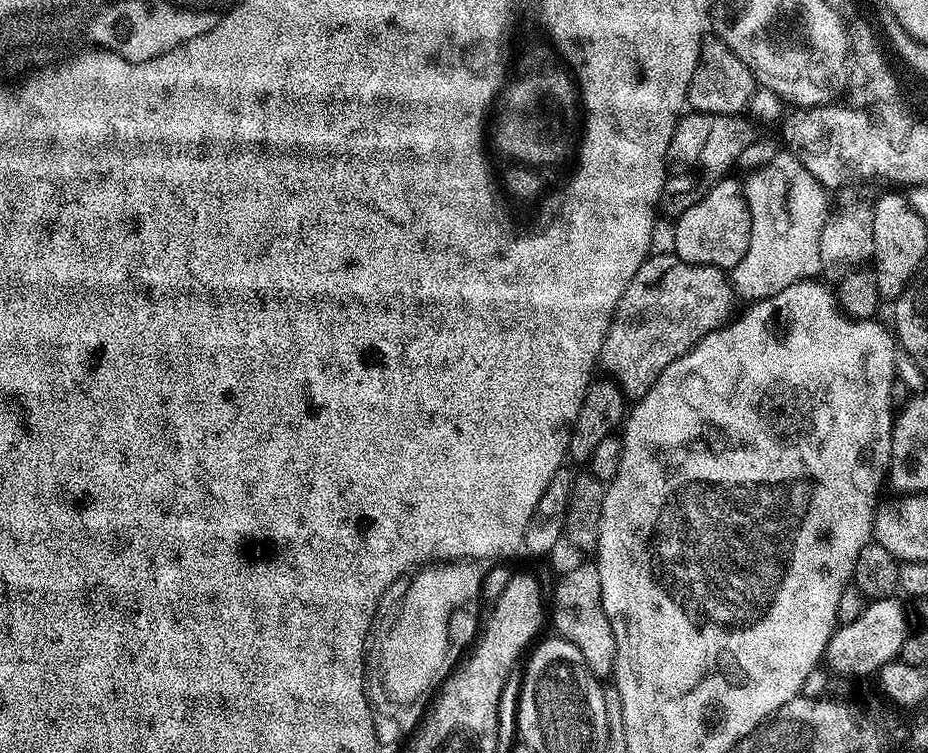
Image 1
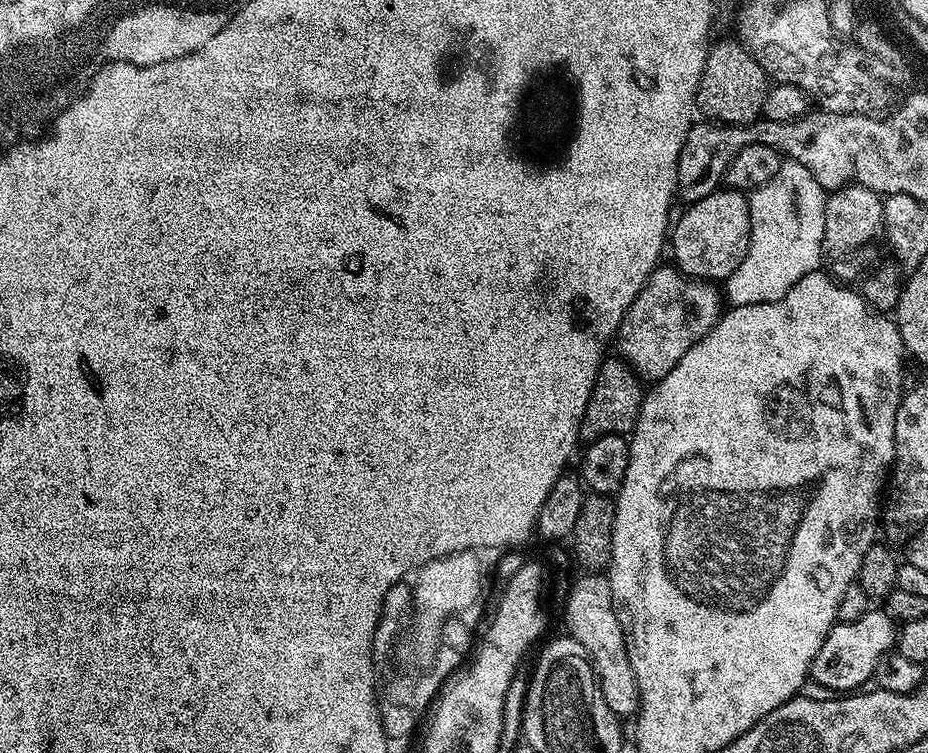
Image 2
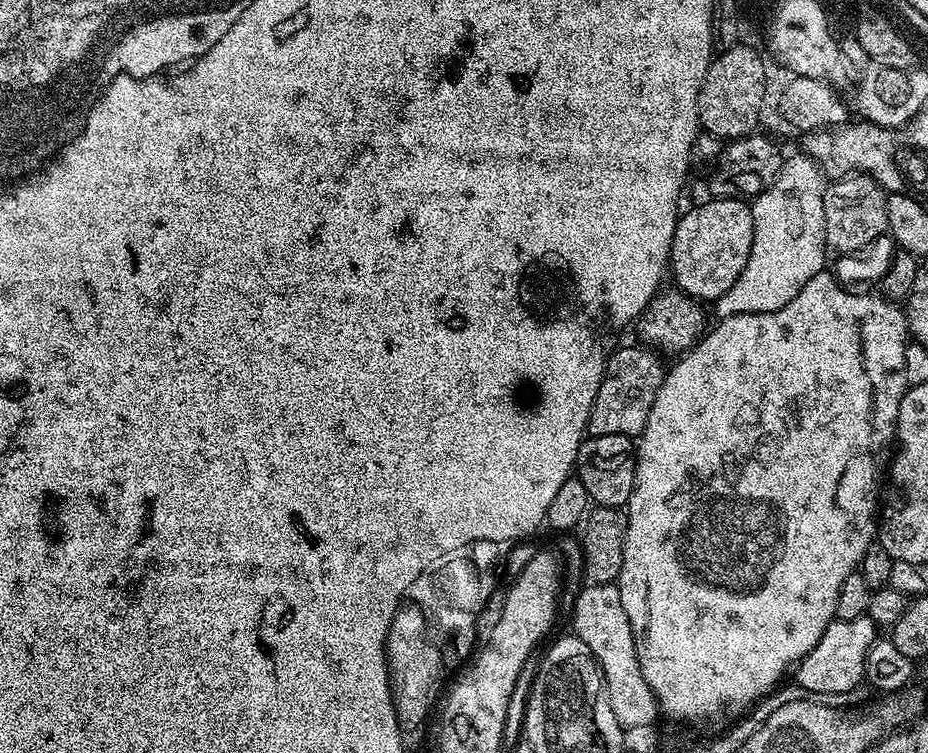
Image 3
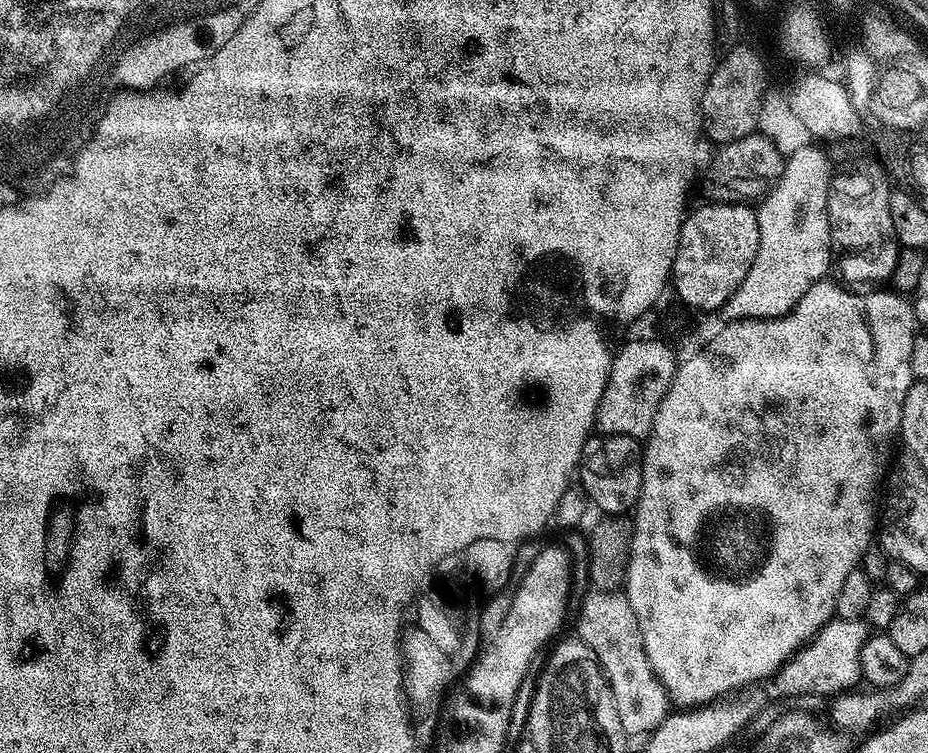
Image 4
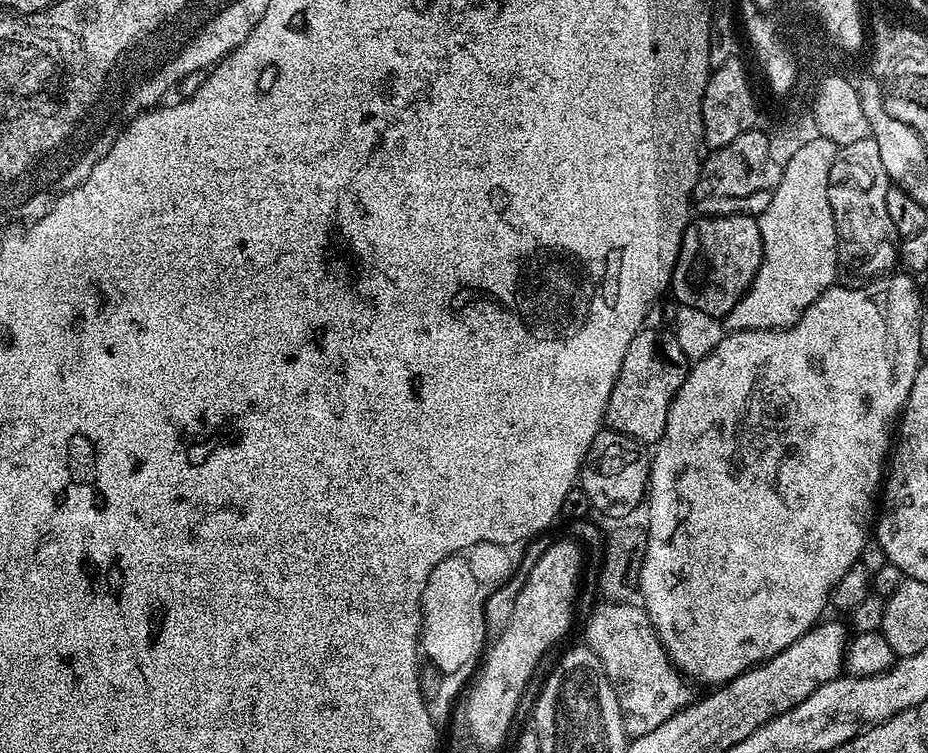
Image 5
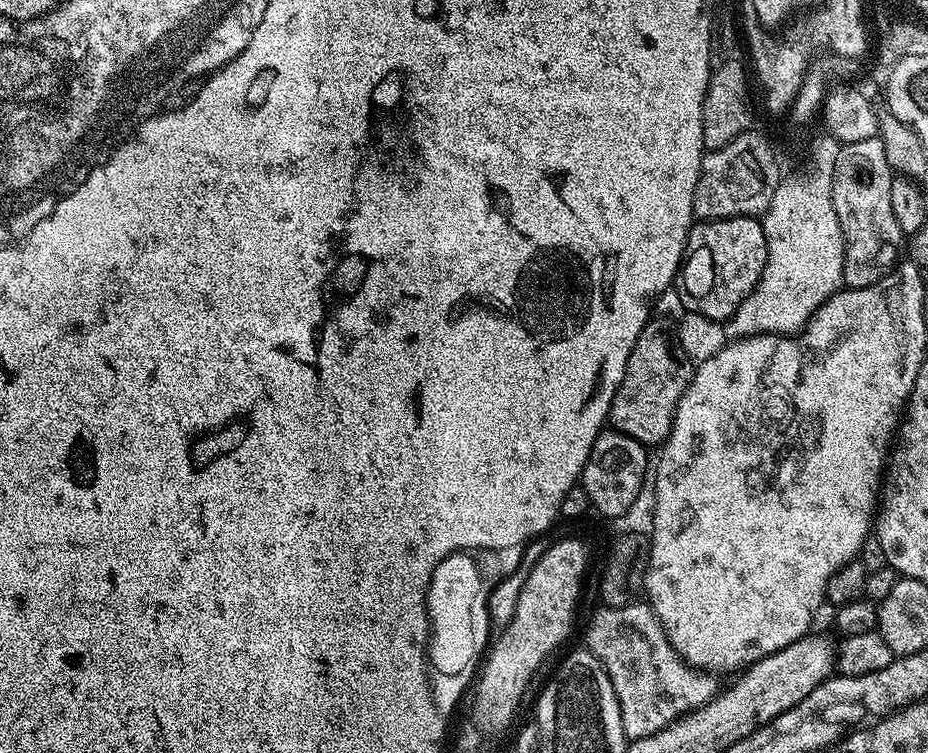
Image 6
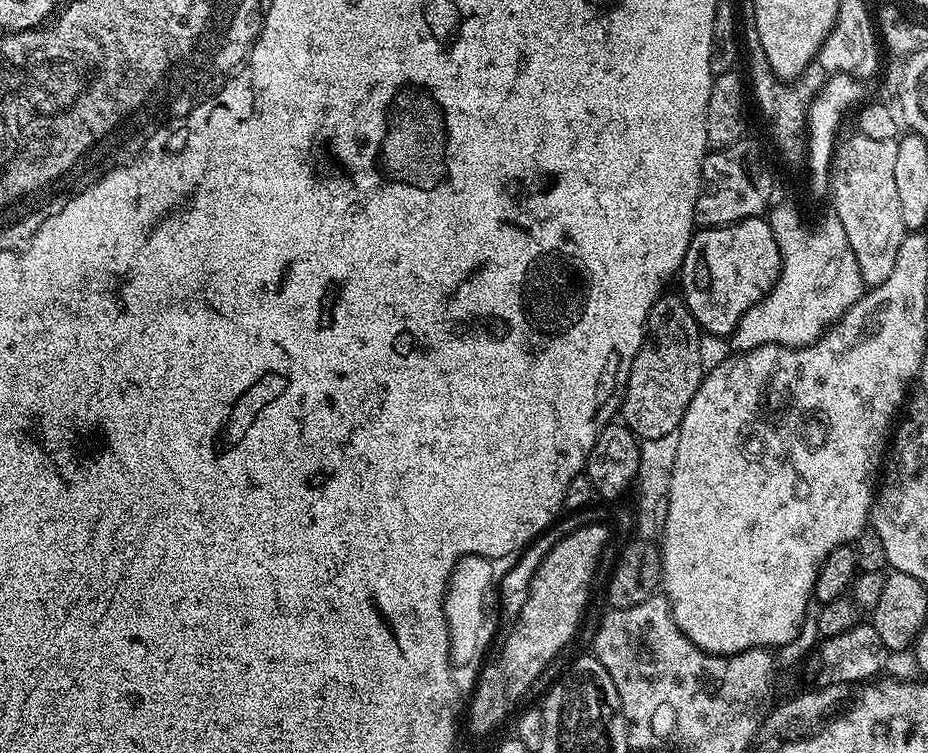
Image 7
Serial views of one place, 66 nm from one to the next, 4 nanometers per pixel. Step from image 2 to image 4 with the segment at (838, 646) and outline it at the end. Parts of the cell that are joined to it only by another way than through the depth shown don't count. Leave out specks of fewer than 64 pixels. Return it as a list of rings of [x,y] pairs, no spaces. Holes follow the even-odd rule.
[[[833,618],[800,648],[785,660],[784,665],[777,670],[776,675],[771,677],[770,685],[780,696],[828,696],[835,697],[841,692],[855,689],[861,683],[860,654],[862,646],[870,635],[870,629],[864,625],[863,619],[841,620]]]

